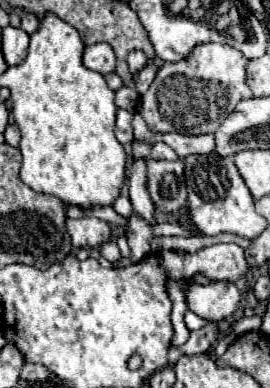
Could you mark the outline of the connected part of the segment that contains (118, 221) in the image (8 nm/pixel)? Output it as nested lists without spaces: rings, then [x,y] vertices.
[[[94,206],[94,208],[90,210],[90,214],[92,214],[92,216],[96,216],[96,218],[100,218],[100,220],[104,220],[104,222],[108,222],[108,224],[122,226],[124,230],[128,228],[128,222],[126,222],[126,220],[124,220],[120,214],[116,214],[116,212],[114,212],[114,208],[110,208],[110,206],[106,206],[106,208]]]

